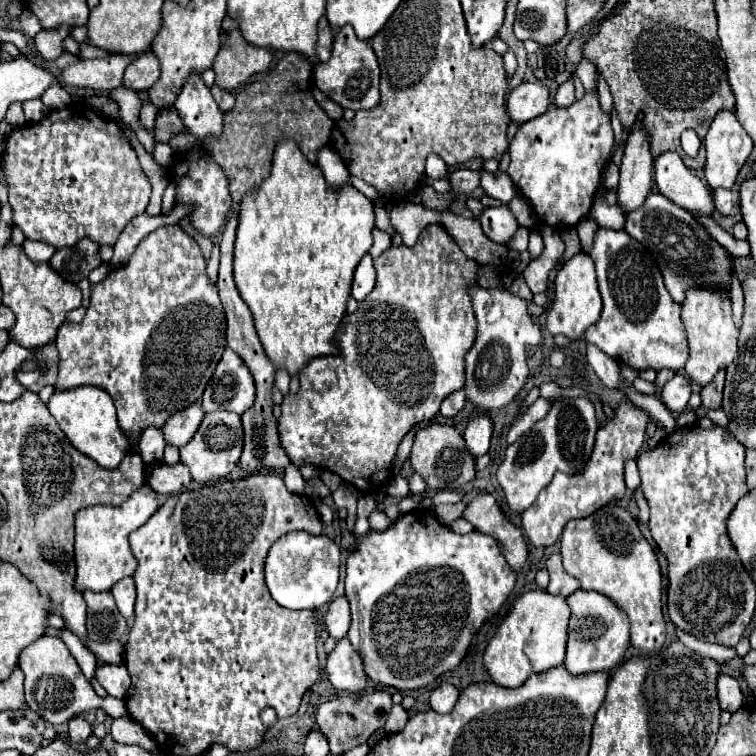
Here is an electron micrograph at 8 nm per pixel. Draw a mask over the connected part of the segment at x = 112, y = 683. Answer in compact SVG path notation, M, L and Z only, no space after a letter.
M102 664L102 666L98 666L96 680L102 684L102 688L110 696L120 698L120 700L126 696L126 690L128 690L128 686L131 684L128 670L122 664L120 666L116 666L116 664Z

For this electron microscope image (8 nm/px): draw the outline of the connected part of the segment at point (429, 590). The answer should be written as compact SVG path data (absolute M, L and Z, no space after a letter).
M416 508L416 510L410 510L410 512L402 514L390 528L372 530L348 554L348 560L346 560L346 598L350 600L350 610L352 610L352 624L350 624L350 630L348 630L348 640L360 652L368 678L372 678L378 684L392 686L396 690L418 690L418 688L424 688L424 686L432 684L442 674L446 674L450 670L456 670L460 666L460 662L464 660L464 656L466 656L466 652L472 644L474 634L482 628L482 624L486 620L490 620L500 610L500 606L506 602L506 598L510 596L514 586L516 586L516 572L508 566L508 562L504 560L504 556L500 552L498 542L492 536L480 534L480 532L470 532L466 536L460 536L460 534L452 532L446 524L442 524L438 520L438 516L430 514L424 508Z

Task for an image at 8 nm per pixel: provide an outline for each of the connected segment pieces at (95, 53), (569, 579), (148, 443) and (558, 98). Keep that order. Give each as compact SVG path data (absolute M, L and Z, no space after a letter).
M82 44L80 48L82 48L80 58L104 58L104 56L112 54L108 50L102 50L102 48L96 48L96 46L90 46L90 44Z
M552 554L546 560L546 570L550 572L550 586L548 586L548 592L550 594L570 596L572 592L576 592L580 588L580 582L564 570L560 554Z
M146 428L140 436L140 456L144 460L144 464L152 464L162 460L162 452L164 452L166 440L162 430L158 428Z
M570 80L570 82L564 82L564 84L558 88L558 92L556 92L556 96L554 96L554 106L558 106L558 108L568 108L574 100L576 100L576 98L574 98L574 82Z

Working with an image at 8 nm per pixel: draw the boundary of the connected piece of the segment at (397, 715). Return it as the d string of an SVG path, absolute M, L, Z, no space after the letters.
M394 706L392 712L390 712L390 716L388 716L388 720L386 720L384 730L386 730L388 734L400 732L400 730L406 726L406 722L408 722L408 712L406 712L402 706Z

